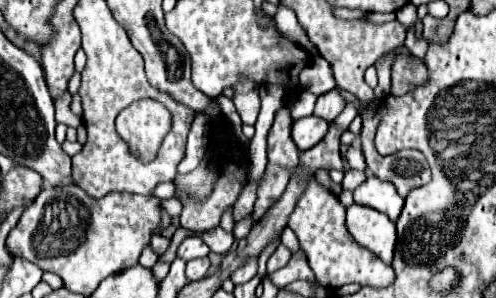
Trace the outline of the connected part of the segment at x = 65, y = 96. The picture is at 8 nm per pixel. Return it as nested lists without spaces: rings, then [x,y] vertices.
[[[63,92],[61,96],[55,98],[55,120],[57,120],[57,124],[65,124],[65,126],[71,126],[71,128],[77,128],[81,124],[81,118],[75,116],[69,110],[69,104],[71,104],[71,94],[69,92]]]

